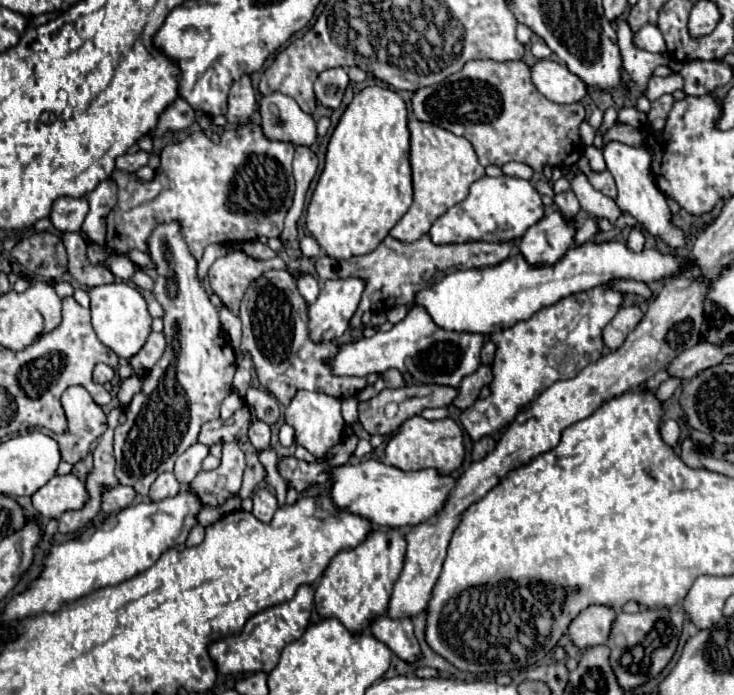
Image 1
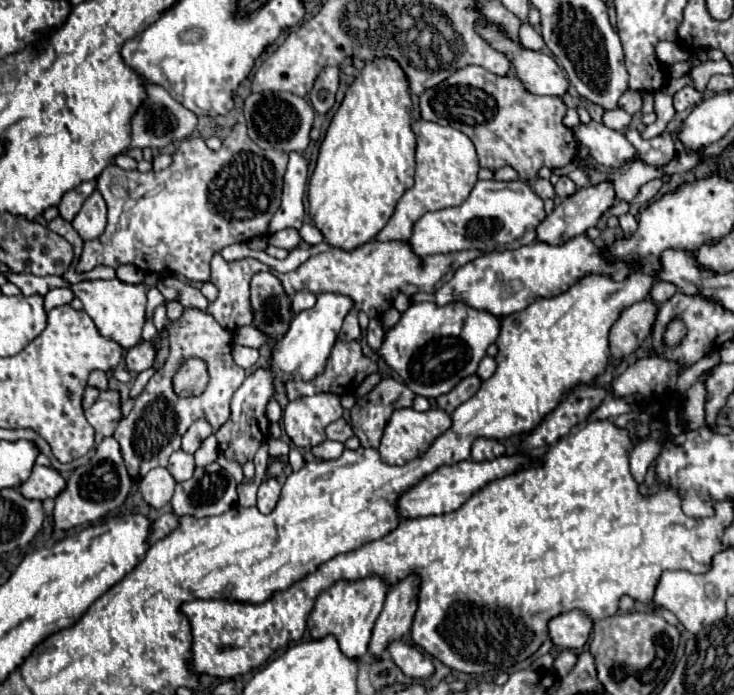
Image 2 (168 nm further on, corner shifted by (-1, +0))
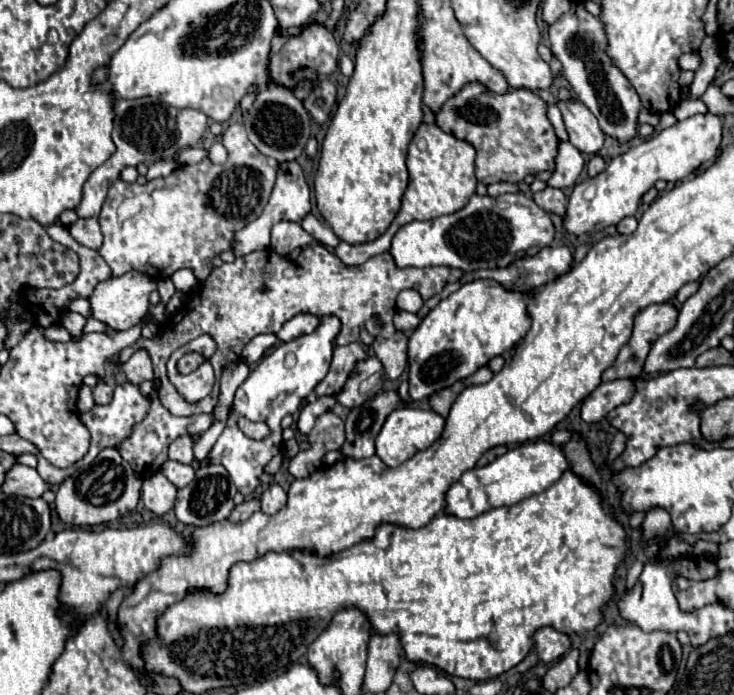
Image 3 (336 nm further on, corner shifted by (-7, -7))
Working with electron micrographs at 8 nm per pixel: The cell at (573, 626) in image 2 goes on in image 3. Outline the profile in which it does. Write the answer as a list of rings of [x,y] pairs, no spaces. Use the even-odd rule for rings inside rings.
[[[542,627],[532,635],[534,647],[532,651],[538,655],[540,661],[552,663],[560,659],[568,649],[570,649],[570,637],[558,631],[552,631],[552,627]]]

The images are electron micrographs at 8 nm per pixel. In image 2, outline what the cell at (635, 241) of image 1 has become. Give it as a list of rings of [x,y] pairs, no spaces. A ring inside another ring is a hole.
[[[624,214],[620,216],[620,228],[626,238],[632,238],[638,232],[638,220],[632,214]]]

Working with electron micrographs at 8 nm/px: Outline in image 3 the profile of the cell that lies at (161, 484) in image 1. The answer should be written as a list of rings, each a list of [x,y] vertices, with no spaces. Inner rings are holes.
[[[160,471],[152,473],[150,477],[144,479],[142,483],[142,501],[146,509],[150,509],[156,515],[164,515],[174,507],[176,499],[176,487],[164,477]]]

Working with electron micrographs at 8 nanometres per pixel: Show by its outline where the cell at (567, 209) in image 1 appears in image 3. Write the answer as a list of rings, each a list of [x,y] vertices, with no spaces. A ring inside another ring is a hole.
[[[560,141],[558,143],[558,155],[554,159],[556,169],[552,173],[552,177],[546,181],[548,187],[572,187],[584,169],[584,159],[580,155],[580,151],[576,147],[572,147],[572,143]]]

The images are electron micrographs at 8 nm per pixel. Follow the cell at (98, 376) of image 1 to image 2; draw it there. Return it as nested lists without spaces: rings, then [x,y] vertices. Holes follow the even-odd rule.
[[[94,370],[94,372],[90,374],[88,384],[90,384],[90,386],[96,386],[96,388],[106,390],[106,388],[108,388],[108,374],[106,374],[106,372],[102,372],[102,370]]]

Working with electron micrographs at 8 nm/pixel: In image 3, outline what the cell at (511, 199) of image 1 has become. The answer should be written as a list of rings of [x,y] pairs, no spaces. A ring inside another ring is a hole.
[[[508,193],[498,199],[474,195],[466,207],[432,221],[412,221],[392,237],[390,255],[396,267],[446,265],[462,271],[508,267],[518,257],[536,255],[554,239],[554,225],[544,209],[522,193]]]

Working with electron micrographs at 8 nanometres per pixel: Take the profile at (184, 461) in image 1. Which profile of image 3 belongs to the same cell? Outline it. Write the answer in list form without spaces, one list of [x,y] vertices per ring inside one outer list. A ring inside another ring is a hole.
[[[166,461],[160,471],[178,487],[186,487],[192,479],[194,479],[194,467],[192,465],[184,465],[184,463],[176,463],[176,461]]]

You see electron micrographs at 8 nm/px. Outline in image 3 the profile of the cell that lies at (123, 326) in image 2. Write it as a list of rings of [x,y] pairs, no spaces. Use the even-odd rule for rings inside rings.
[[[128,271],[122,277],[110,277],[102,283],[98,283],[98,287],[94,289],[94,293],[90,297],[92,317],[98,321],[104,321],[106,325],[110,325],[116,331],[132,329],[148,313],[148,309],[150,309],[148,295],[154,289],[156,289],[156,281],[144,273],[138,273],[138,271]]]

